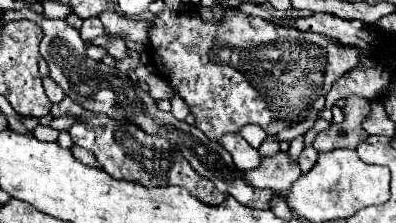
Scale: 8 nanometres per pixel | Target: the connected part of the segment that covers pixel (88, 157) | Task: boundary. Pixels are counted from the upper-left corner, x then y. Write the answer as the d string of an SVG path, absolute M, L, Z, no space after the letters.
M73 146L71 152L73 152L73 156L75 156L79 162L83 162L83 164L87 164L87 166L101 168L101 164L97 162L97 158L95 158L93 152L89 152L89 150L85 150L85 148L79 148L79 146Z

